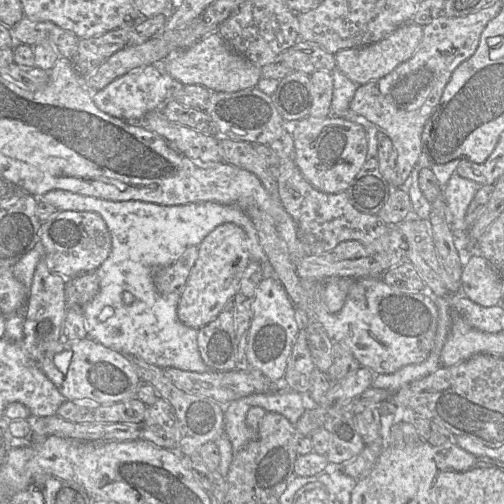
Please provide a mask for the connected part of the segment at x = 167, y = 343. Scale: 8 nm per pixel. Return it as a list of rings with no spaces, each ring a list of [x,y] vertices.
[[[59,189],[46,192],[39,200],[61,211],[97,213],[110,233],[110,254],[95,270],[99,291],[83,308],[87,337],[162,369],[172,367],[192,372],[213,371],[200,356],[197,330],[184,325],[178,318],[180,293],[160,295],[152,278],[154,268],[172,264],[188,247],[197,247],[217,226],[233,223],[243,230],[250,259],[261,265],[263,278],[275,278],[253,223],[237,206],[215,202],[162,206],[133,200],[109,201]]]

